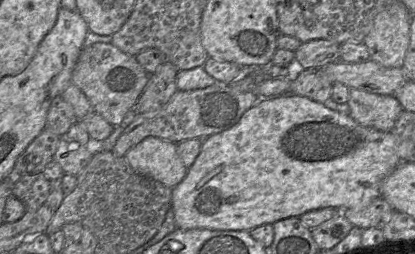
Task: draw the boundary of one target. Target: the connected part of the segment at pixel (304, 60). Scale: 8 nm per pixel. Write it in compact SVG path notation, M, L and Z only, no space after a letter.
M310 40L297 48L295 58L302 68L320 68L330 62L341 61L340 46L341 44L330 40Z

